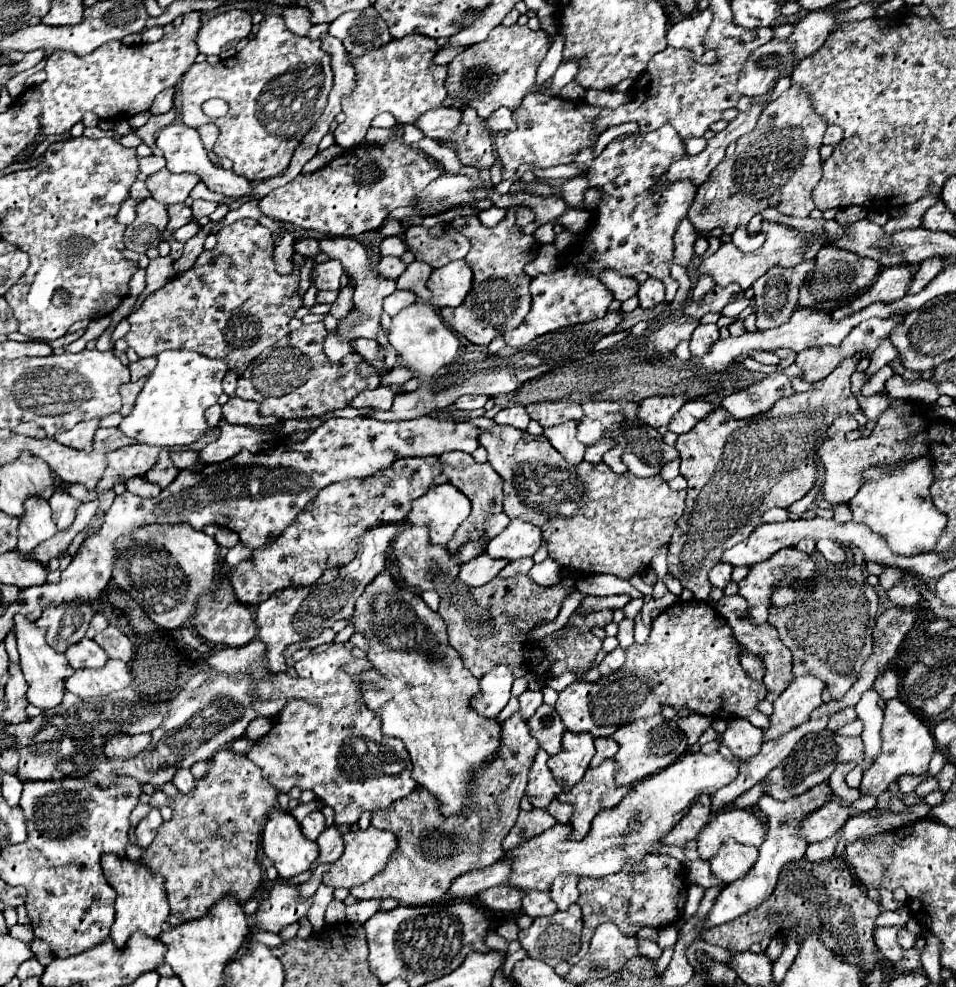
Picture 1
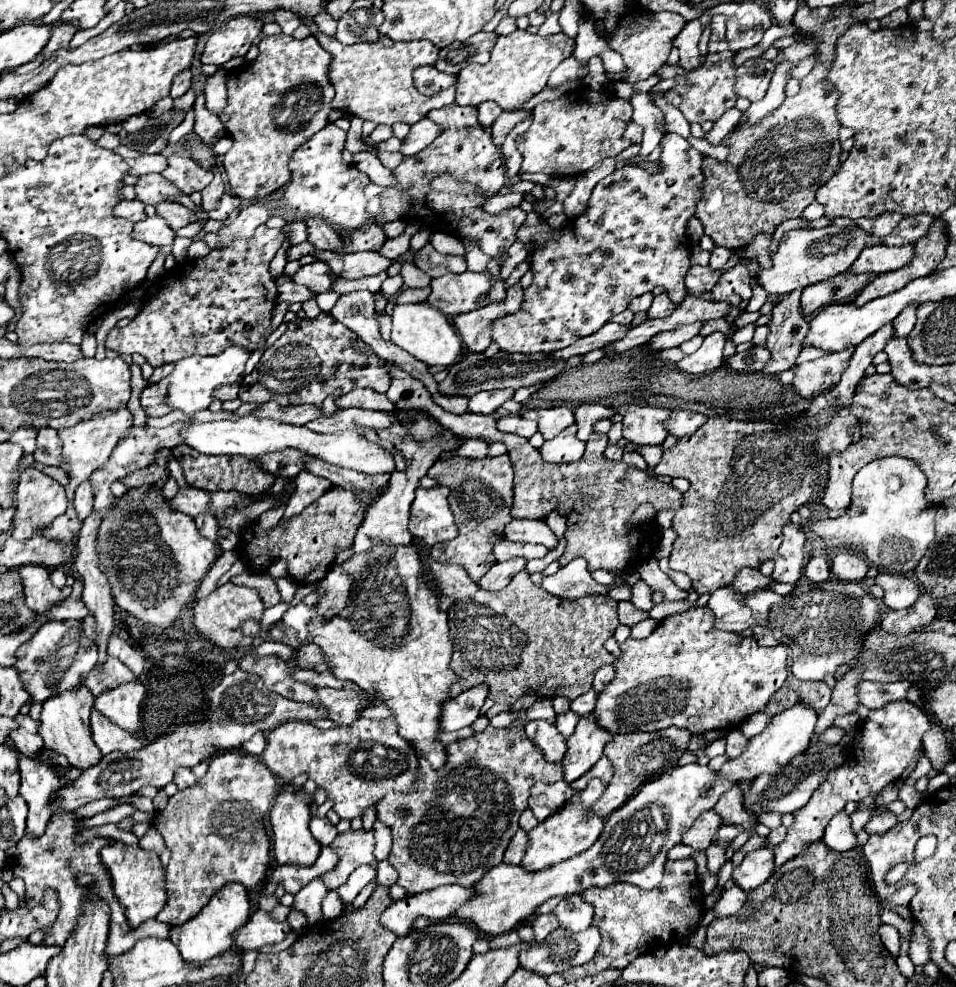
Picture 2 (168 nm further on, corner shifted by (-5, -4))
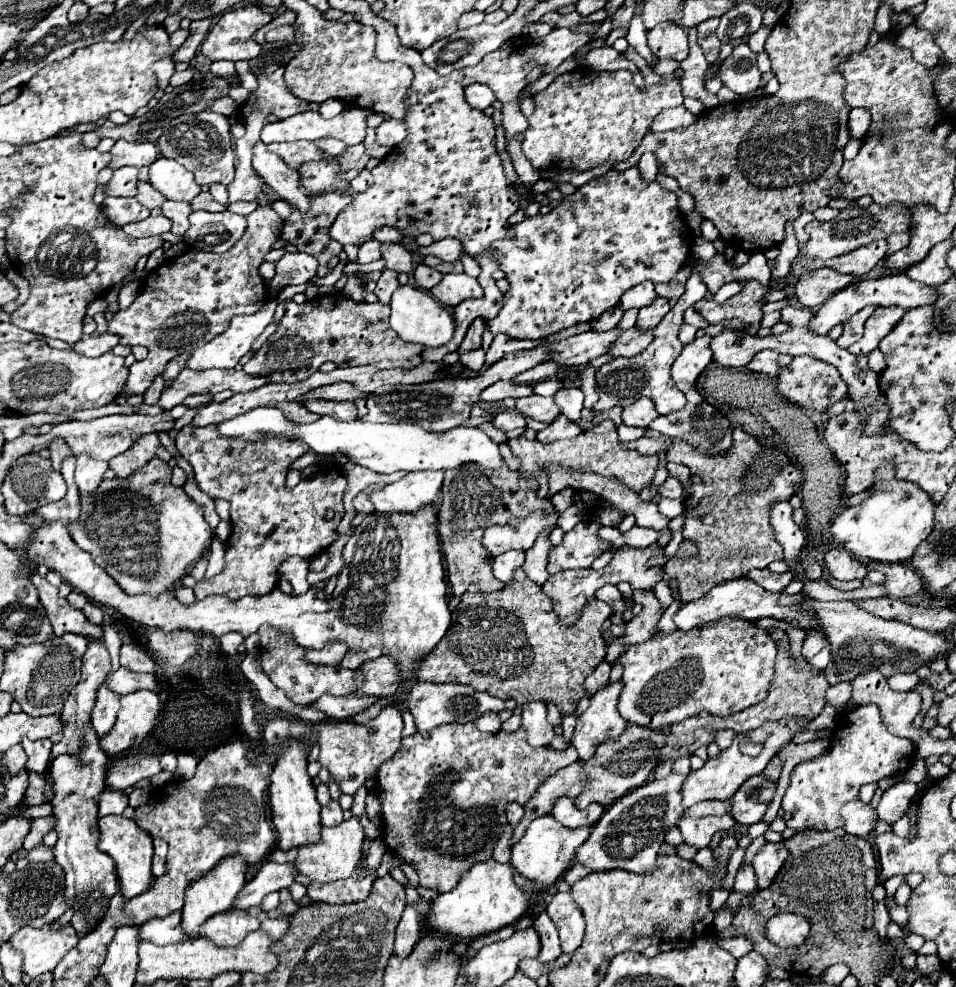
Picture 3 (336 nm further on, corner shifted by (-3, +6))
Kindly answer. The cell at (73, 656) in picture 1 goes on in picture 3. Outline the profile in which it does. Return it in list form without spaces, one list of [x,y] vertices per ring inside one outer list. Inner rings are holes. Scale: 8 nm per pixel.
[[[120,665],[114,673],[110,673],[104,679],[104,685],[108,685],[108,689],[112,689],[118,695],[132,693],[136,689],[156,691],[156,679],[152,673],[134,673],[130,669],[126,669],[124,665]]]

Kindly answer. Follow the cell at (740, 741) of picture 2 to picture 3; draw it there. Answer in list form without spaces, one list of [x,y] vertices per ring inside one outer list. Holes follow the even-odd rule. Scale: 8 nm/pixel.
[[[724,729],[724,731],[718,731],[718,733],[716,733],[716,745],[718,745],[720,749],[728,749],[728,747],[732,745],[734,737],[736,737],[736,733],[734,733],[732,729]]]

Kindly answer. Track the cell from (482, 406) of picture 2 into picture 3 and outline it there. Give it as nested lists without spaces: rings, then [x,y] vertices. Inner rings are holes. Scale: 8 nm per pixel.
[[[496,381],[494,385],[490,385],[488,389],[484,389],[480,393],[480,401],[492,403],[492,401],[504,401],[506,397],[526,397],[532,395],[532,387],[530,385],[518,385],[514,381]]]

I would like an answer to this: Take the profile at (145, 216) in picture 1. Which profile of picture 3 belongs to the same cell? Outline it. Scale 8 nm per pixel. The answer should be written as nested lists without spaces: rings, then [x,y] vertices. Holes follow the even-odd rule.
[[[152,213],[144,221],[128,223],[122,229],[130,237],[150,237],[150,235],[160,235],[160,233],[170,231],[172,229],[172,221],[168,217],[164,217],[162,213]]]

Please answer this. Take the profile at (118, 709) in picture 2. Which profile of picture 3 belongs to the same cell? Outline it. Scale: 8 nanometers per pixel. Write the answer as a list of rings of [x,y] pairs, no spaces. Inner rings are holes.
[[[138,689],[122,695],[116,725],[108,737],[100,737],[100,745],[104,745],[108,755],[116,755],[142,743],[142,739],[152,731],[152,725],[156,725],[158,713],[160,699],[154,691]]]

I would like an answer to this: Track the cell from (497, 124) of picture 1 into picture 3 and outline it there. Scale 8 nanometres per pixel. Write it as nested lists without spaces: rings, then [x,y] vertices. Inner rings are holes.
[[[476,83],[476,85],[468,85],[466,89],[466,97],[468,97],[468,103],[474,107],[474,109],[488,109],[494,101],[496,101],[496,95],[494,91],[488,87],[488,85],[482,85],[482,83]]]

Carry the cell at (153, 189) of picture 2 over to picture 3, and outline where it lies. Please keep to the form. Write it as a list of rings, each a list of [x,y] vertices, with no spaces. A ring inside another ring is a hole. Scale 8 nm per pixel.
[[[120,167],[114,171],[110,183],[106,183],[106,195],[116,197],[136,197],[138,167]]]

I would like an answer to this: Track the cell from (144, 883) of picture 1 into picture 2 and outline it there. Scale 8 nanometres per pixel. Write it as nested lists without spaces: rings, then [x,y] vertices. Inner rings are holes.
[[[114,841],[102,847],[100,857],[102,857],[102,863],[110,871],[114,895],[124,907],[130,925],[138,927],[146,919],[156,917],[158,911],[166,903],[166,877],[164,877],[164,869],[160,865],[158,855],[154,855],[154,851],[144,851],[138,845],[126,845],[122,841]]]

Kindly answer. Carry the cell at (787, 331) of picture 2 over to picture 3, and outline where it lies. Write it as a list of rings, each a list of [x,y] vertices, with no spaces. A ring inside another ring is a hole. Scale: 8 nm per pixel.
[[[764,349],[752,359],[752,363],[748,363],[748,369],[756,371],[756,373],[766,373],[766,375],[778,375],[778,371],[780,371],[778,357],[780,357],[778,351]]]

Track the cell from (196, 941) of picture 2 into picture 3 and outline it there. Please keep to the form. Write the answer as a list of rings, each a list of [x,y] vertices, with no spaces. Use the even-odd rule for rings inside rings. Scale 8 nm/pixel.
[[[226,857],[224,861],[220,861],[220,865],[216,865],[216,869],[212,869],[212,873],[208,873],[208,877],[202,877],[200,881],[196,881],[196,885],[188,887],[188,897],[186,897],[186,903],[182,909],[184,933],[188,937],[198,937],[200,925],[204,925],[216,913],[224,913],[234,907],[234,901],[244,885],[246,885],[244,859],[242,857]]]

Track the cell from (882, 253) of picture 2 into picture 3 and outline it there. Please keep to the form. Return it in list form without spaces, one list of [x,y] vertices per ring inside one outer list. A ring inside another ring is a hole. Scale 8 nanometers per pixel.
[[[876,239],[866,247],[860,247],[844,257],[834,257],[832,261],[812,261],[816,267],[832,267],[840,273],[850,273],[854,277],[866,275],[878,261],[882,261],[888,253],[886,239]]]

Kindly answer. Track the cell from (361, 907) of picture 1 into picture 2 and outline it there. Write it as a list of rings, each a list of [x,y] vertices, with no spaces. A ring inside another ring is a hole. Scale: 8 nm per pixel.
[[[446,885],[438,887],[434,891],[410,895],[406,899],[394,901],[380,917],[380,923],[398,933],[400,937],[414,927],[414,921],[418,917],[426,919],[446,919],[456,911],[462,903],[466,903],[472,897],[472,887],[460,887],[460,885]]]

